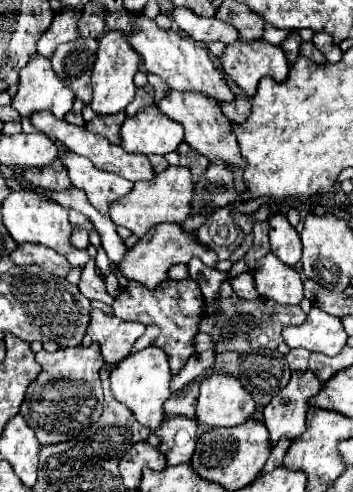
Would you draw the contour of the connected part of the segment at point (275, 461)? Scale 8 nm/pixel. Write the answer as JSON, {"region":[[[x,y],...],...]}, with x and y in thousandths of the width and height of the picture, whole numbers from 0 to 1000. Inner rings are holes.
{"region":[[[799,890],[776,911],[771,911],[771,919],[765,919],[765,931],[754,935],[754,947],[748,947],[748,959],[771,959],[776,951],[788,951],[793,943],[799,943],[799,931],[805,931],[805,923],[810,923],[810,915],[816,915],[816,907],[822,907],[822,898],[810,894],[810,890]]]}

